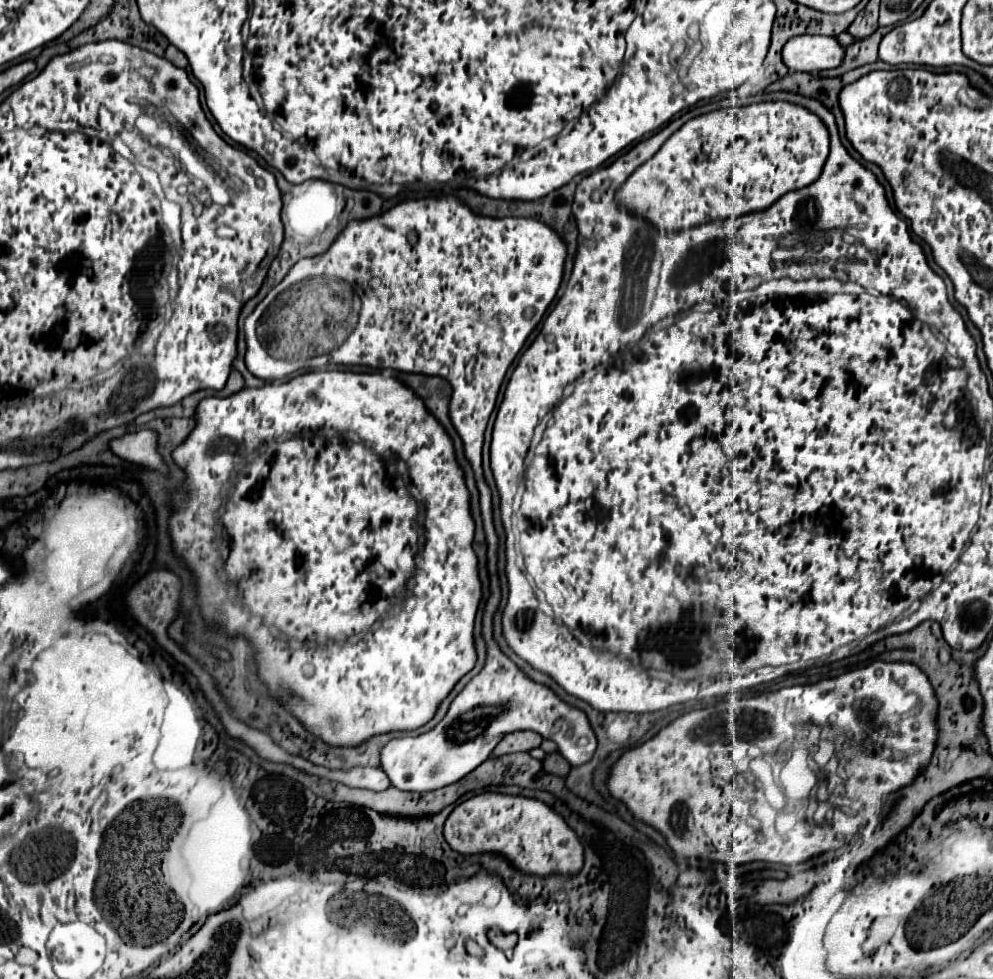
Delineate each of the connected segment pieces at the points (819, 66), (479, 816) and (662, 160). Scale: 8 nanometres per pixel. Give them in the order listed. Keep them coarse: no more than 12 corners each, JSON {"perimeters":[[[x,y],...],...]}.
{"perimeters":[[[799,35],[785,43],[789,71],[839,67],[835,37]],[[479,793],[445,821],[451,849],[525,873],[577,873],[583,847],[539,799]],[[773,101],[687,121],[619,189],[659,229],[811,185],[829,131]]]}

